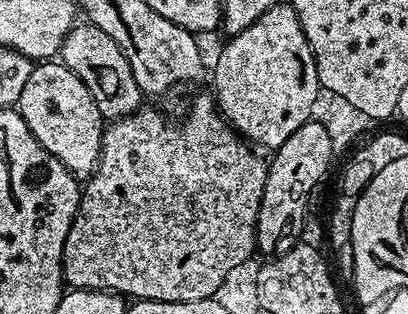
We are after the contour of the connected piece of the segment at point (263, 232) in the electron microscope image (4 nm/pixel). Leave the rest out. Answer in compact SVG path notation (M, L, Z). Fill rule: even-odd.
M307 120L298 126L298 130L294 130L294 134L290 134L290 138L286 138L286 142L282 142L280 148L275 149L273 156L276 157L268 164L268 177L262 190L256 223L256 247L261 253L268 252L264 254L279 253L285 245L303 233L304 218L310 211L308 199L319 186L320 179L327 174L334 159L330 134L326 126L317 120Z

